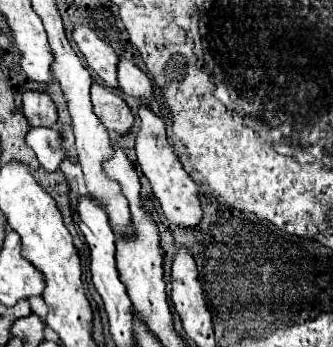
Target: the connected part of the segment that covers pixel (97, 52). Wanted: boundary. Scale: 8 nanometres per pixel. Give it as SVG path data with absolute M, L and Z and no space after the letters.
M84 24L74 28L72 34L76 46L82 52L84 62L104 80L106 86L116 86L116 64L118 64L118 54L110 44L100 40L96 32Z

